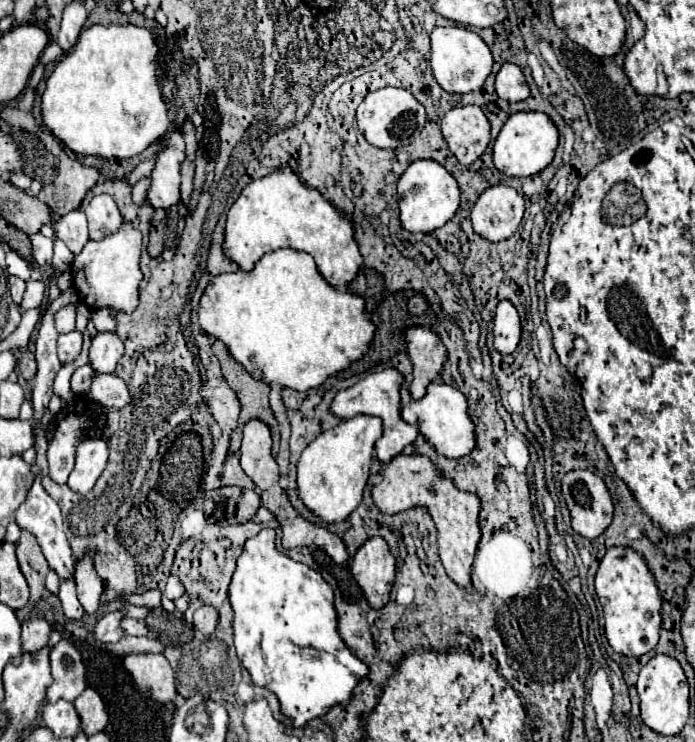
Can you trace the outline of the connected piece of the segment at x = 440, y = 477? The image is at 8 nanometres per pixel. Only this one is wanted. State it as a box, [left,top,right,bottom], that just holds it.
[373,454,481,590]

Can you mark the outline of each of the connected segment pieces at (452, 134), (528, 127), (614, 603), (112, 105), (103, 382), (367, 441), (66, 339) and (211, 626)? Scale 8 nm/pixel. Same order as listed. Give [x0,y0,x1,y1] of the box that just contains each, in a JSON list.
[[441,106,491,164],[493,112,559,176],[595,546,663,658],[43,24,169,158],[89,374,131,408],[297,416,383,522],[57,330,83,364],[193,604,219,636]]

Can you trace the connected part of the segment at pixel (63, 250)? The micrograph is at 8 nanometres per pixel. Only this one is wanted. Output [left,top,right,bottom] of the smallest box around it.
[53,238,73,272]

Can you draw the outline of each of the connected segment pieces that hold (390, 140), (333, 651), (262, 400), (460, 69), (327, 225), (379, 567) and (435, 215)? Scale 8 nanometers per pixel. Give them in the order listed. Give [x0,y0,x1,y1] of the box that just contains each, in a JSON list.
[[357,88,427,148],[229,528,369,726],[213,340,279,456],[431,26,493,94],[223,164,363,288],[351,536,397,608],[397,160,459,234]]

